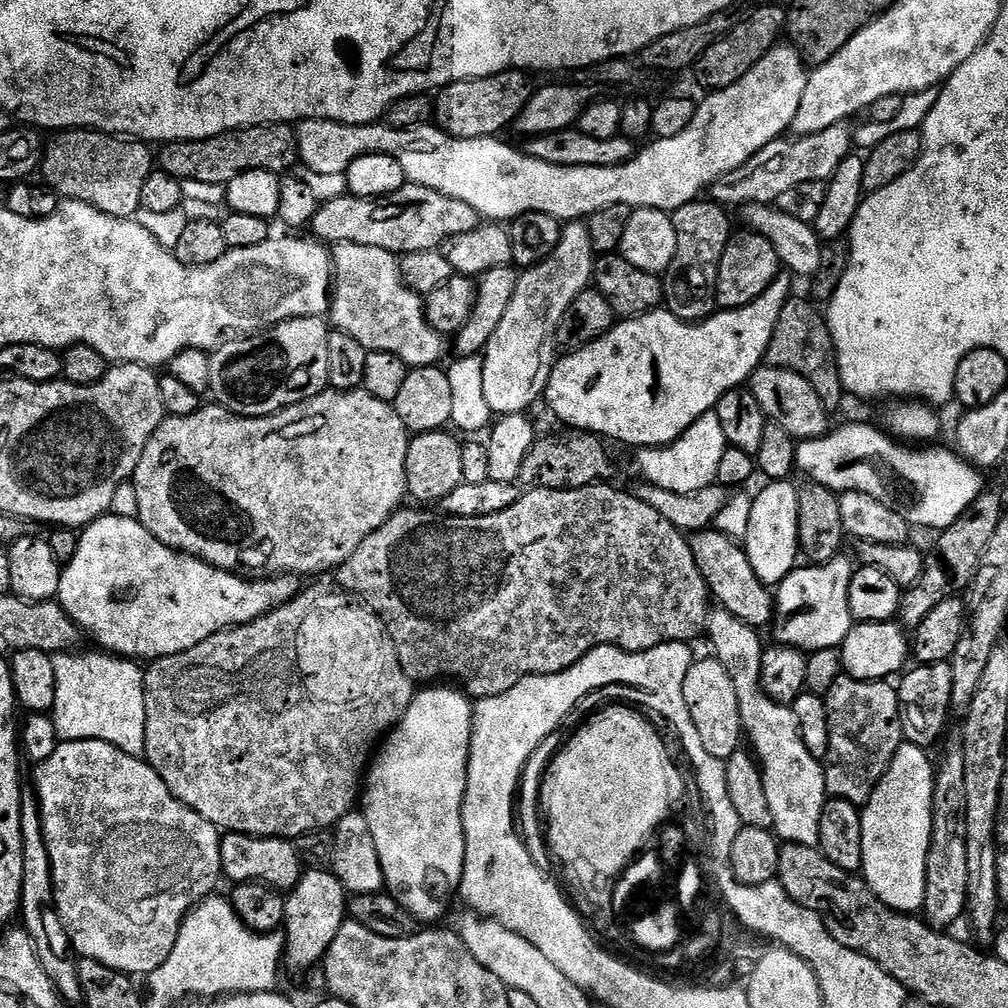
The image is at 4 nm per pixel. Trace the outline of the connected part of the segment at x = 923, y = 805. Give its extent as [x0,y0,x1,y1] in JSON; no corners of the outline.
[862,743,936,914]

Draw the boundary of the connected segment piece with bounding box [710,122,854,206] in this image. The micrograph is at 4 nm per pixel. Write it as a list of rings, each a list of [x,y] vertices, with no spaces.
[[[851,123],[835,124],[830,130],[822,130],[818,134],[809,136],[796,136],[781,138],[770,142],[754,158],[747,160],[738,170],[730,170],[722,178],[713,182],[710,196],[715,203],[721,206],[728,204],[772,204],[778,198],[778,194],[790,190],[790,186],[799,186],[802,182],[825,182],[842,166],[847,156],[853,155],[854,128]]]

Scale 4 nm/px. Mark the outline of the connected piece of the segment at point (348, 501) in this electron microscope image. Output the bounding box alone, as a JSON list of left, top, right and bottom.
[131,390,410,578]

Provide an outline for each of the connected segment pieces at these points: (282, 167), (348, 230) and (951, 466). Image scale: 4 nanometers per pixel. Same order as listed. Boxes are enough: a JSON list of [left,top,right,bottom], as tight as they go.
[[158,124,300,185],[310,182,482,254],[795,424,986,532]]

